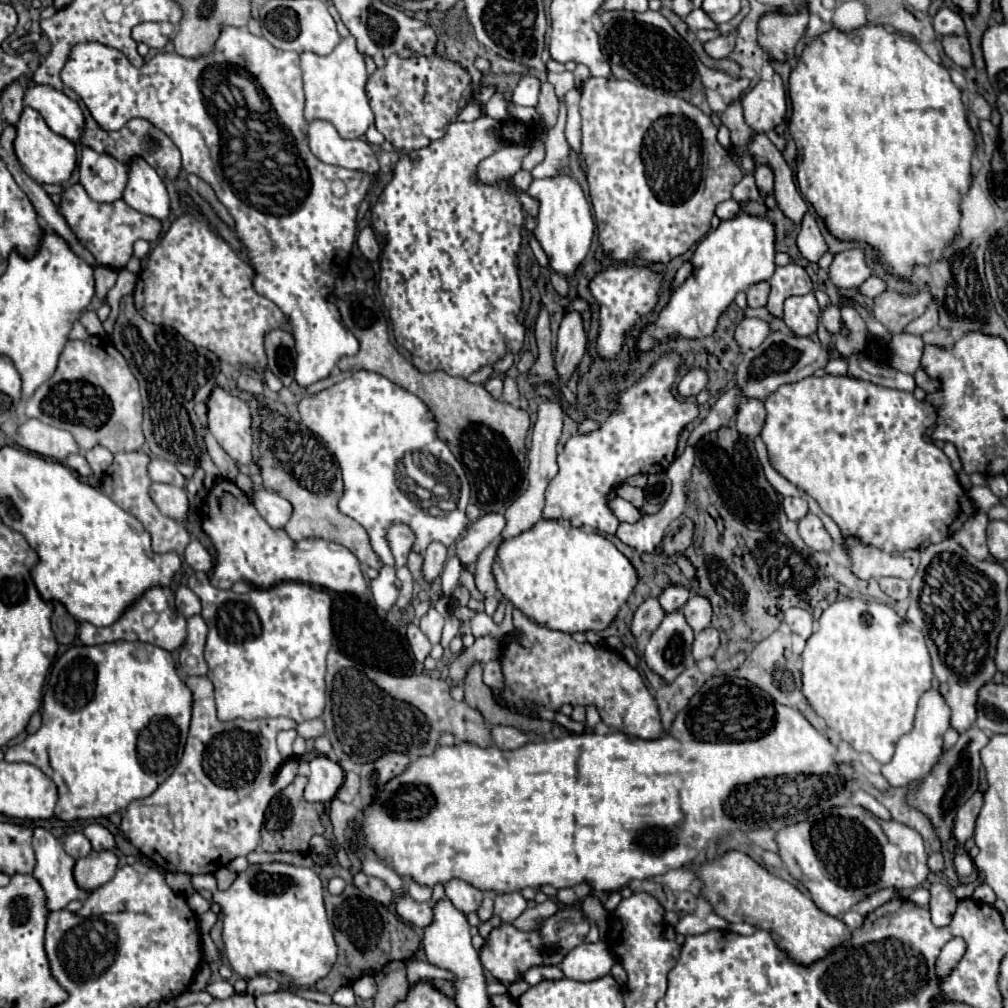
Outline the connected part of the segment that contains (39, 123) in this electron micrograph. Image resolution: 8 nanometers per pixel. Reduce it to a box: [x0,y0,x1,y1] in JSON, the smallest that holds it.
[16,106,76,184]

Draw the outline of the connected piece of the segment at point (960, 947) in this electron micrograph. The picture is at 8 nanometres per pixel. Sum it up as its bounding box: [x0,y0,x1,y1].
[936,938,966,978]

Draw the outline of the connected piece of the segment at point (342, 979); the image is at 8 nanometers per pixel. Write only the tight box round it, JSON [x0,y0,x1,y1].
[318,886,420,994]

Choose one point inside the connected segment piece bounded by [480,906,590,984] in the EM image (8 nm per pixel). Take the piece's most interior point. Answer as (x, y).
(508, 952)

